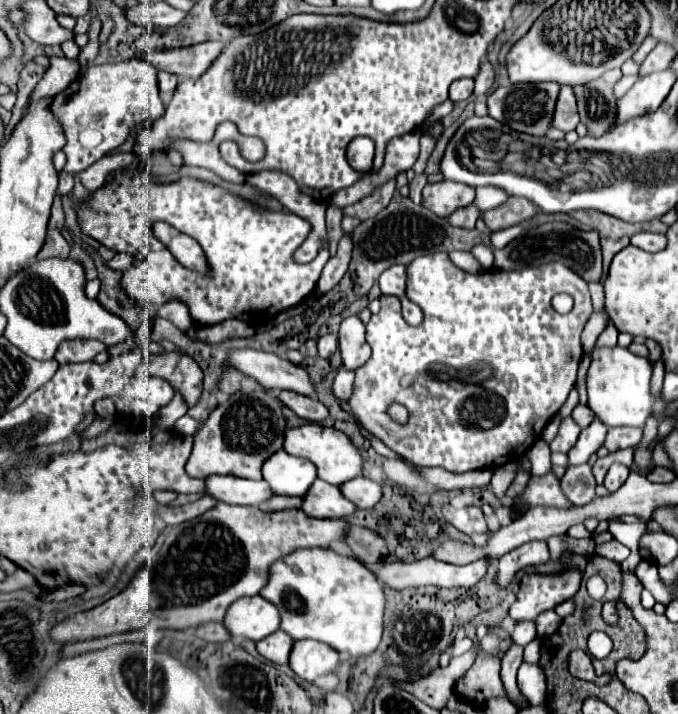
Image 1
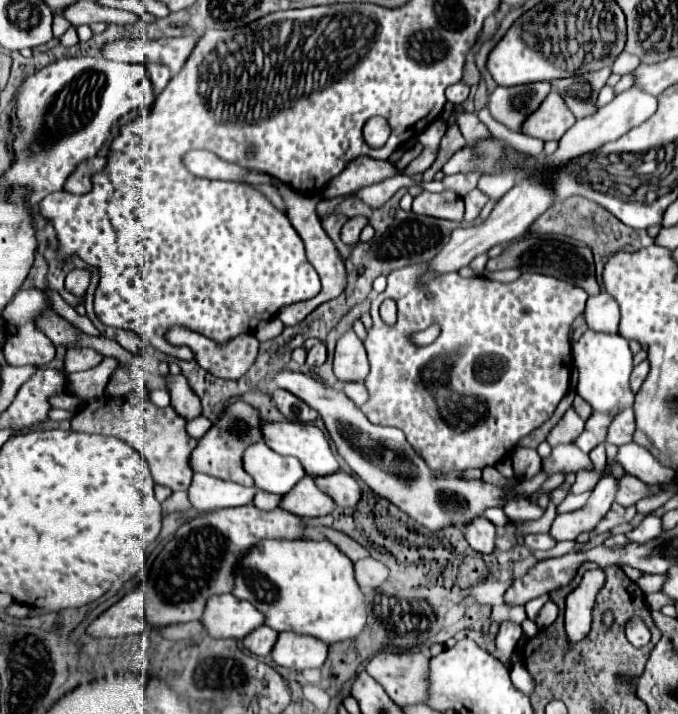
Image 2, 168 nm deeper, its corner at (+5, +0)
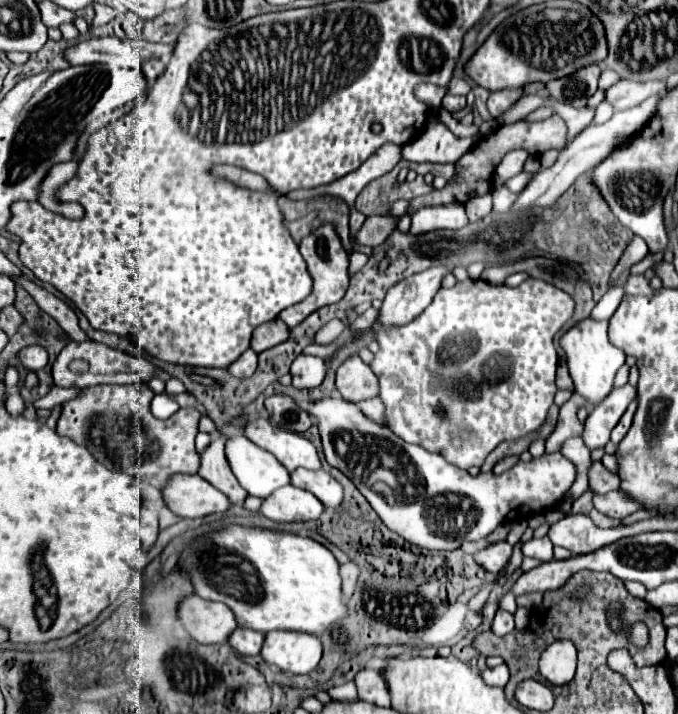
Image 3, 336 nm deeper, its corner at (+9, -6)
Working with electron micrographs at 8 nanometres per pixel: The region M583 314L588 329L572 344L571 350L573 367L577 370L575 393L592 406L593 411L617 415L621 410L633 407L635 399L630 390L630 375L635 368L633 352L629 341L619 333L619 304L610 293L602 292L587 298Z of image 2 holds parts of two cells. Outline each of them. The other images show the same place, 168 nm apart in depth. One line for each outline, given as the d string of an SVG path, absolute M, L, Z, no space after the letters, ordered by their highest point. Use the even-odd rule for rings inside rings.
M602 292L588 297L583 314L588 329L602 333L619 333L619 304L610 293Z
M587 329L578 342L572 344L573 367L577 370L575 393L589 405L593 411L617 415L627 407L633 407L635 395L630 390L630 375L635 366L632 364L633 352L629 341L620 333L602 333Z

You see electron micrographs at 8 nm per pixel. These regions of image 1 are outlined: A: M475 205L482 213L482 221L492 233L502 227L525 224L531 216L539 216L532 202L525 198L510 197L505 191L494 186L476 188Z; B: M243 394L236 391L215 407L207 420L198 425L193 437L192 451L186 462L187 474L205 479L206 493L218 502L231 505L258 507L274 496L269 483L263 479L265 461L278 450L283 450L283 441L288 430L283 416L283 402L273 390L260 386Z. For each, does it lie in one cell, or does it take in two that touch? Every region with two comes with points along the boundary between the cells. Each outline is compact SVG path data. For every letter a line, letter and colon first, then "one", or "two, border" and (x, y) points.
A: two, border (509, 196), (501, 205), (482, 213)
B: two, border (205, 479), (212, 474), (231, 474), (249, 479), (262, 479)

